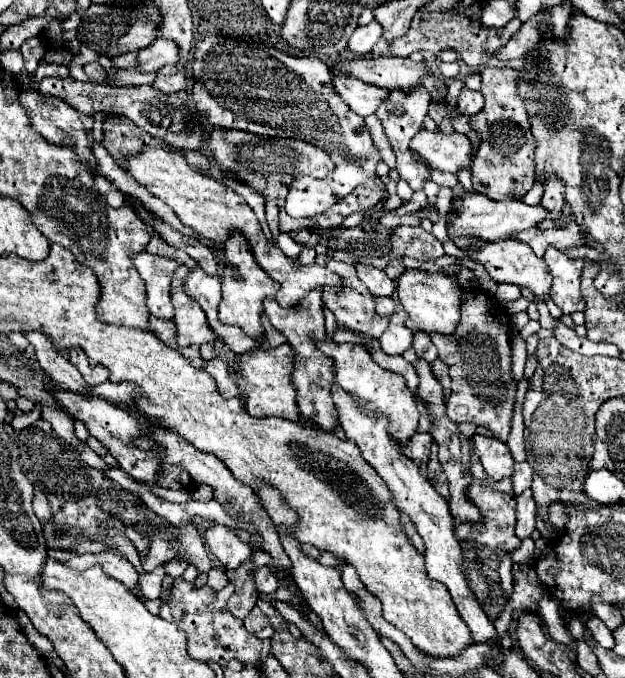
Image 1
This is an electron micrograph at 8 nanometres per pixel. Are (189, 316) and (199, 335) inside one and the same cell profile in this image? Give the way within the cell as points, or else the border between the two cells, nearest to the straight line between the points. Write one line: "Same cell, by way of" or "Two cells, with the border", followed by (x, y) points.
Same cell, by way of (195, 325)

